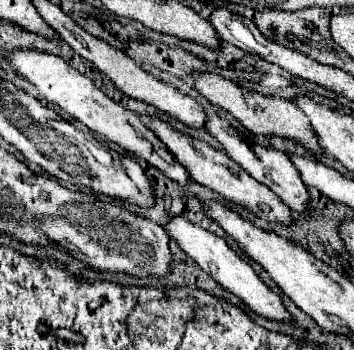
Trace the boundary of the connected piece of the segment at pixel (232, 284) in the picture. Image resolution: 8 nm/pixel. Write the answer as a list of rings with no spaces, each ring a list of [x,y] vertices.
[[[174,216],[174,218],[168,218],[168,222],[164,224],[164,230],[168,232],[168,236],[180,246],[180,250],[192,258],[206,274],[210,274],[218,284],[222,284],[226,290],[230,290],[232,294],[236,294],[242,302],[246,302],[254,312],[270,318],[270,320],[280,320],[280,322],[286,322],[290,320],[290,314],[288,310],[282,306],[282,300],[278,294],[274,294],[260,278],[258,274],[252,270],[252,266],[242,258],[238,256],[232,248],[228,248],[226,240],[200,228],[198,224],[182,218],[182,216]]]

